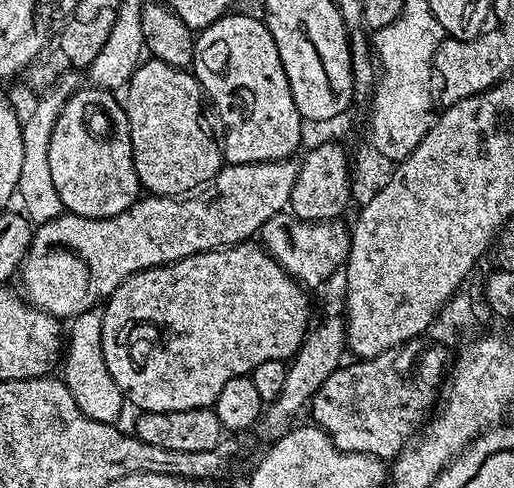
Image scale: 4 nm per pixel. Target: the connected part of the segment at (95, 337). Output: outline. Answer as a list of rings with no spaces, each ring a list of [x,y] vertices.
[[[96,307],[70,318],[69,325],[75,332],[75,358],[68,363],[65,374],[69,391],[77,407],[81,407],[81,411],[89,415],[89,419],[114,423],[121,412],[125,398],[117,383],[113,383],[113,375],[109,375],[109,367],[105,367],[105,351],[101,347],[102,308]]]

